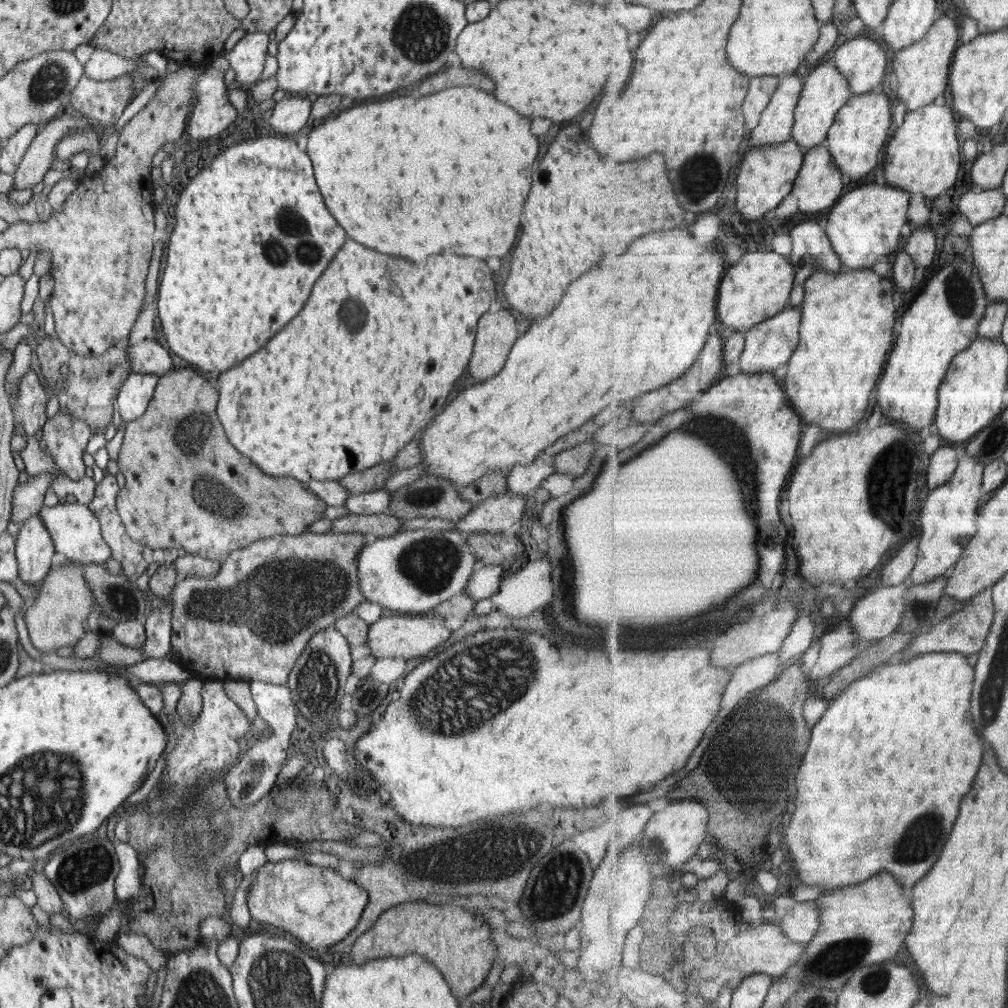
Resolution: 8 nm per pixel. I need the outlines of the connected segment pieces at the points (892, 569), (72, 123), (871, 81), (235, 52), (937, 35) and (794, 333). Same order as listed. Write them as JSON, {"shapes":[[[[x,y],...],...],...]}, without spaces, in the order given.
{"shapes":[[[[921,538],[913,539],[884,566],[884,585],[899,586],[912,580],[921,557]]],[[[66,113],[60,118],[54,118],[44,126],[44,130],[37,132],[34,140],[16,170],[12,190],[32,189],[38,182],[42,182],[45,174],[51,169],[54,158],[54,148],[62,138],[82,128],[84,118]]],[[[859,36],[843,44],[835,54],[836,67],[850,78],[857,95],[876,90],[886,80],[890,58],[876,40]]],[[[247,32],[232,50],[220,52],[244,88],[249,88],[260,80],[268,55],[268,43],[267,33]]],[[[950,16],[943,17],[934,25],[929,36],[918,45],[902,49],[894,62],[895,73],[899,81],[897,97],[906,103],[908,110],[918,110],[942,101],[950,88],[953,65],[960,47],[960,26]]],[[[790,306],[785,312],[762,324],[757,324],[746,332],[748,344],[745,353],[740,358],[742,371],[772,372],[778,370],[782,364],[789,364],[794,353],[802,344],[803,308]]]]}

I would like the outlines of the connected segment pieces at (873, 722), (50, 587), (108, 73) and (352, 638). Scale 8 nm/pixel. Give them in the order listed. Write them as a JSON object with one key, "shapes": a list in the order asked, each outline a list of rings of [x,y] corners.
{"shapes":[[[[932,652],[907,661],[891,662],[882,669],[876,669],[870,675],[854,681],[842,695],[831,701],[832,708],[826,710],[822,717],[824,720],[814,726],[814,742],[806,758],[806,768],[802,768],[802,796],[798,796],[800,810],[796,812],[794,822],[786,828],[783,841],[792,864],[798,868],[799,877],[805,884],[824,885],[832,892],[838,887],[865,883],[873,876],[888,870],[912,889],[933,871],[956,828],[966,794],[974,790],[974,782],[980,774],[988,750],[988,740],[978,734],[972,710],[976,680],[975,658],[959,652]]],[[[74,562],[59,565],[47,573],[33,599],[26,604],[25,622],[32,645],[42,653],[74,647],[85,635],[82,622],[94,610],[95,600],[85,582],[82,565]]],[[[96,49],[84,65],[84,75],[94,80],[112,80],[135,72],[136,63],[134,59],[126,59],[104,49]]],[[[356,612],[336,619],[334,627],[347,638],[353,661],[370,655],[370,650],[366,648],[369,625]]]]}

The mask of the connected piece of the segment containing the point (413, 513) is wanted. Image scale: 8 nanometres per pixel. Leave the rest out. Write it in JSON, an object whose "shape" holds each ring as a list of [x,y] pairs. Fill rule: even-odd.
{"shape":[[[426,474],[419,479],[392,491],[390,499],[390,507],[387,509],[387,514],[398,517],[398,519],[406,521],[415,518],[438,518],[457,523],[464,516],[470,514],[476,504],[472,504],[467,500],[459,497],[459,489],[453,482]]]}

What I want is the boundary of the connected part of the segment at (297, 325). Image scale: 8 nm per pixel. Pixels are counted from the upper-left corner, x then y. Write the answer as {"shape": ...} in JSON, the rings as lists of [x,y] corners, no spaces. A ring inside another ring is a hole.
{"shape":[[[346,240],[340,252],[334,256],[334,260],[330,261],[330,266],[314,284],[314,290],[306,306],[300,310],[300,314],[290,324],[286,324],[286,328],[282,328],[274,338],[270,338],[264,350],[258,350],[236,368],[230,368],[219,374],[217,415],[230,444],[245,455],[245,458],[250,459],[264,474],[292,477],[303,484],[312,480],[338,480],[350,473],[366,470],[387,460],[392,461],[398,452],[412,441],[412,438],[415,439],[420,435],[426,424],[434,418],[434,414],[438,414],[444,408],[456,378],[460,378],[468,368],[474,338],[477,335],[478,320],[482,314],[488,312],[494,298],[496,298],[494,278],[484,260],[454,254],[436,254],[424,266],[420,264],[414,266],[408,264],[404,258],[386,256],[376,250],[364,248],[354,240]]]}

